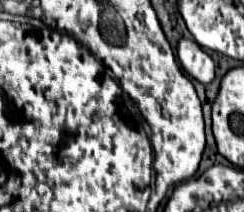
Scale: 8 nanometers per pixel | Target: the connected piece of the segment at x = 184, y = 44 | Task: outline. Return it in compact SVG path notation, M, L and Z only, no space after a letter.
M182 38L178 42L178 60L182 68L198 82L210 84L214 80L214 62L194 40Z

